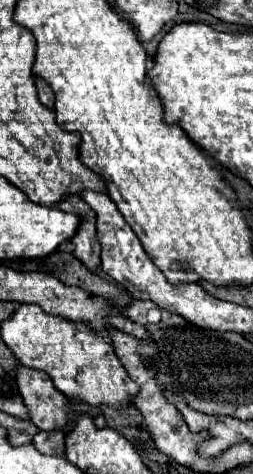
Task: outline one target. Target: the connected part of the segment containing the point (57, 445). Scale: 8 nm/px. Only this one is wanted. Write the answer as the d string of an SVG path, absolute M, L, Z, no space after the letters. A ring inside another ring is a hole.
M40 431L34 437L34 445L46 455L64 455L64 433L60 431Z

